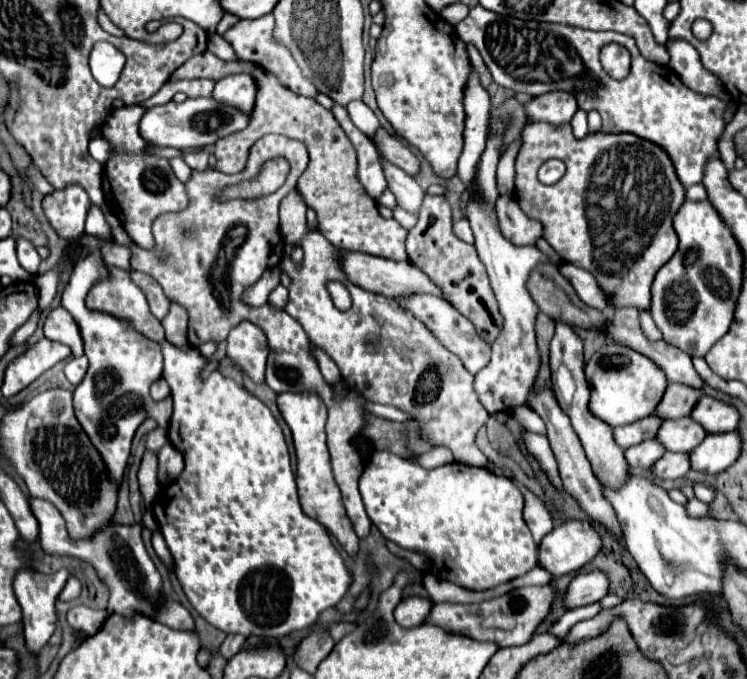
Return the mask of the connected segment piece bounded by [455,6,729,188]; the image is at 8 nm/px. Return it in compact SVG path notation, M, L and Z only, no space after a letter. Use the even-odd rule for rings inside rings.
M483 6L471 8L467 18L461 20L455 30L463 42L473 44L479 50L497 84L525 94L553 90L575 92L581 110L597 110L601 114L603 132L631 132L659 144L673 158L679 180L685 188L703 180L707 158L719 156L717 138L725 128L723 112L729 102L689 90L671 68L645 60L639 54L635 40L627 34L593 32L547 22L527 24L519 18L499 16ZM609 42L617 42L631 52L631 72L625 80L611 78L599 62L599 50Z

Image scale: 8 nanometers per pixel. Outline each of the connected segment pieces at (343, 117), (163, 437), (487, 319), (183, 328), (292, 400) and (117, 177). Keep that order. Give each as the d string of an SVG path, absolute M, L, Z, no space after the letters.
M335 104L333 116L341 124L341 128L345 130L347 138L351 140L351 144L353 144L353 148L357 152L357 160L359 160L357 178L361 180L367 194L373 200L377 200L381 196L381 192L387 188L387 180L385 180L383 168L379 164L379 156L377 156L377 150L375 150L373 142L367 140L367 136L363 136L359 130L355 130L355 124L351 124L349 114L347 114L347 110L343 106Z
M157 428L157 430L153 430L153 432L147 436L147 444L145 444L145 448L147 448L149 452L157 454L157 452L163 448L163 444L167 444L167 442L169 442L169 434L167 434L167 430L165 430L165 428Z
M425 194L419 222L407 236L407 254L413 264L423 268L423 272L435 280L435 284L443 290L445 300L451 302L467 320L471 320L477 332L487 340L493 342L501 332L503 318L499 316L497 300L489 284L487 270L479 260L475 246L459 240L453 232L453 216L451 206L445 196L429 196Z
M171 302L169 314L161 320L161 324L165 328L165 338L169 342L173 342L175 346L187 346L189 344L189 340L187 340L187 322L189 322L187 310L181 304Z
M279 394L277 406L281 416L285 418L287 426L293 432L295 452L297 452L297 488L299 488L299 500L301 508L307 516L317 520L327 528L329 534L337 538L337 542L345 548L349 556L357 556L359 552L359 538L355 530L351 528L351 520L347 520L341 492L333 480L331 464L329 464L329 452L325 446L325 420L327 420L327 408L323 402L319 402L317 394Z
M123 106L113 110L111 116L101 126L103 138L111 144L113 152L105 162L103 170L103 192L107 200L107 208L113 214L119 214L123 228L131 236L131 240L139 246L149 250L153 246L151 224L163 212L185 210L189 204L189 196L185 184L177 180L173 168L167 158L149 154L151 144L139 136L139 120L143 116L143 106Z

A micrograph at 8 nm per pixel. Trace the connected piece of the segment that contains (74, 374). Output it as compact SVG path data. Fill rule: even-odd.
M87 356L71 358L71 360L67 362L67 366L65 366L65 376L67 376L67 380L69 380L73 386L77 386L77 384L83 380L85 372L87 372Z

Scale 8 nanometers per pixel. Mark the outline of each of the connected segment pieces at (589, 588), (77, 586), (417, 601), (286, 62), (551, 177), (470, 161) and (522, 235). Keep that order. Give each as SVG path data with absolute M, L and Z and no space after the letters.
M603 570L577 574L565 594L565 606L567 608L587 606L587 604L599 602L607 594L609 594L609 576Z
M70 576L65 587L58 596L62 601L71 601L79 596L82 586L80 581L75 576Z
M411 596L411 598L405 598L397 608L395 608L395 620L405 626L405 628L411 628L411 626L419 626L421 622L427 620L429 612L433 608L433 602L423 598L423 596Z
M267 14L267 16L255 18L255 20L241 20L241 22L237 22L231 30L225 32L223 38L233 46L233 50L237 52L237 56L241 60L247 60L247 62L253 62L253 64L265 68L267 72L277 76L279 82L289 86L291 92L307 96L307 98L315 98L319 94L319 90L315 88L315 84L311 84L311 80L305 80L305 76L301 74L301 68L297 66L297 62L291 56L289 48L285 48L283 44L279 44L273 38L273 28L275 28L275 18L273 18L273 14Z
M547 160L539 170L539 180L543 184L555 184L565 172L565 164L561 160Z
M477 72L471 74L471 80L465 90L465 148L459 158L459 176L467 184L467 190L473 186L473 178L477 172L477 164L481 160L485 140L487 140L487 124L489 124L489 94L479 84Z
M499 196L495 212L501 233L515 246L535 246L535 240L543 238L543 226L523 214L513 196Z

